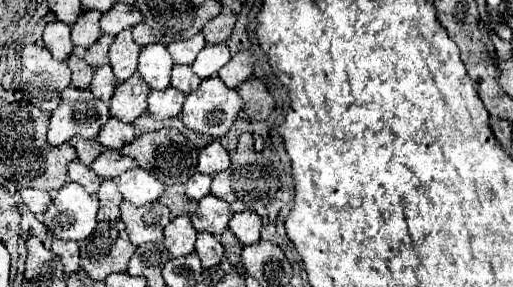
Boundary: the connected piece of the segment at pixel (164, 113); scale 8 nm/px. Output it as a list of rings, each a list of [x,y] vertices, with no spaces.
[[[164,89],[164,91],[150,91],[148,95],[148,113],[154,119],[168,119],[168,117],[178,117],[182,103],[184,103],[184,93],[178,89]]]

